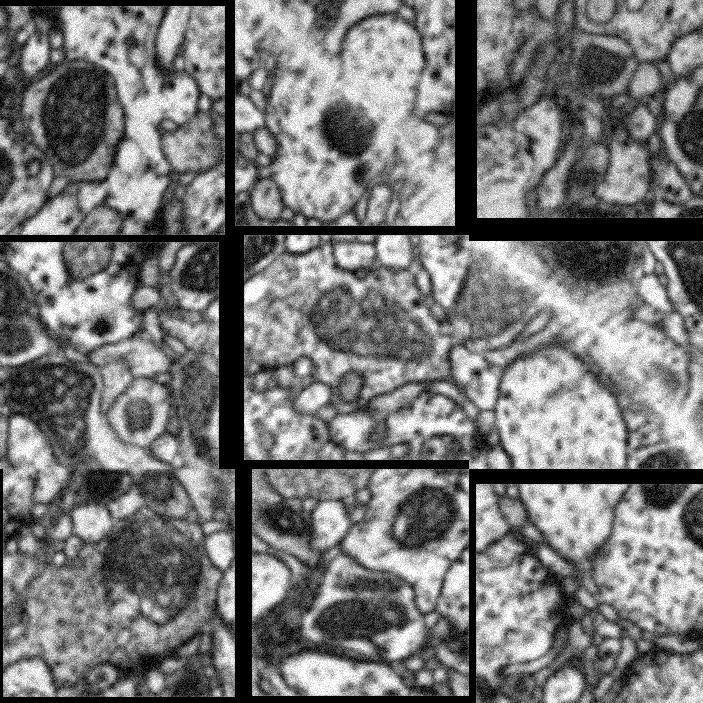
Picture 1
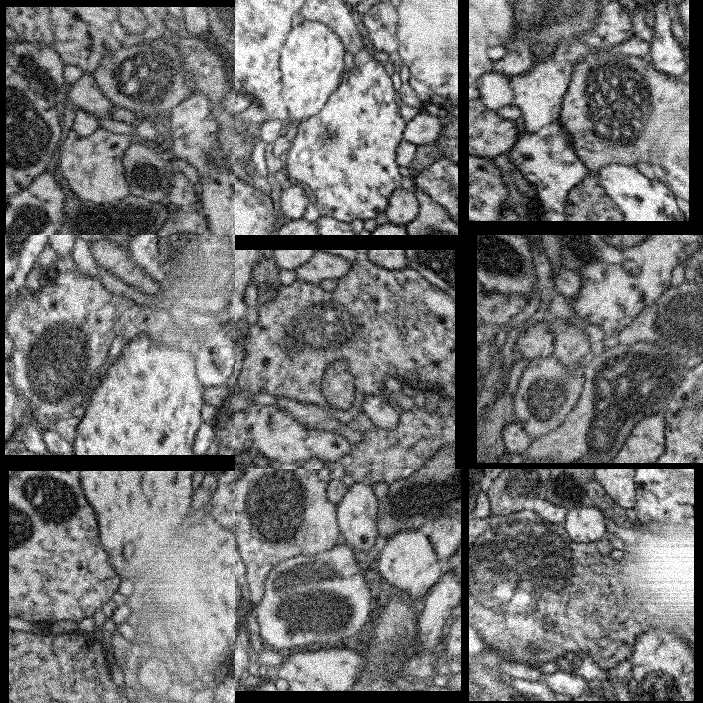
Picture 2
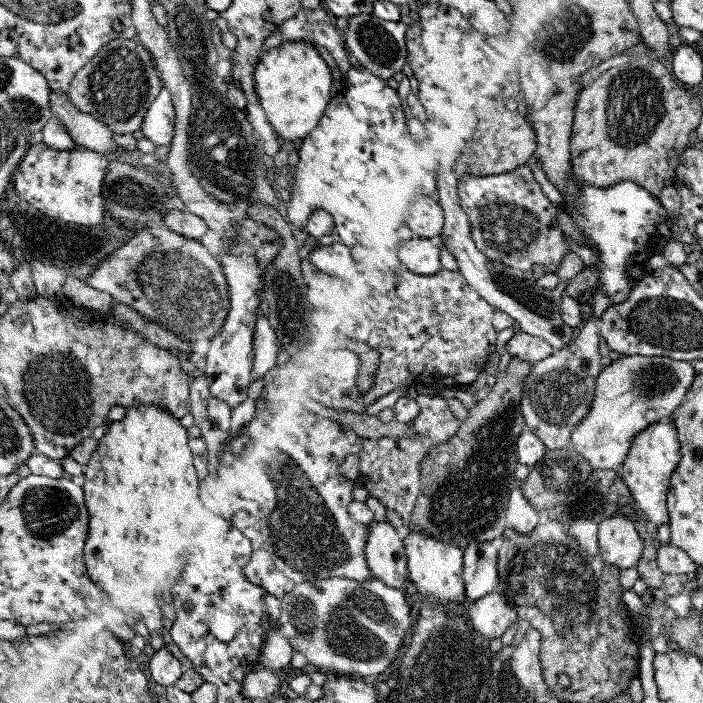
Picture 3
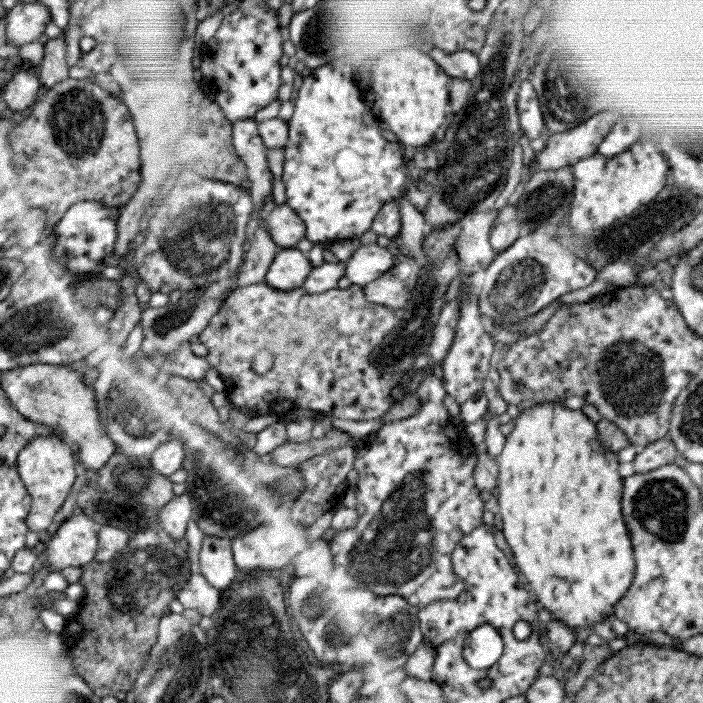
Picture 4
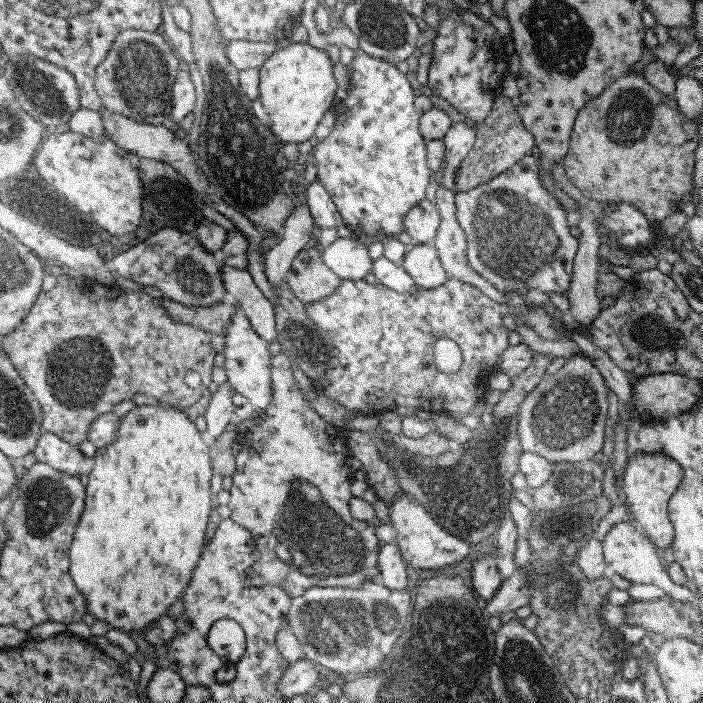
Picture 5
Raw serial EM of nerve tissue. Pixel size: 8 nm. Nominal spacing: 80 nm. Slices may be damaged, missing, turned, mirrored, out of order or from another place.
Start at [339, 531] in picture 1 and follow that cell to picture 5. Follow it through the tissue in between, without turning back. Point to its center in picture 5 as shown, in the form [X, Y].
[392, 567]

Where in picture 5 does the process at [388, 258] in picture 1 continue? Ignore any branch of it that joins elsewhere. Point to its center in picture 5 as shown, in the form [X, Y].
[346, 257]

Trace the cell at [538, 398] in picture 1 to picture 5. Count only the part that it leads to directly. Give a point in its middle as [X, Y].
[148, 500]

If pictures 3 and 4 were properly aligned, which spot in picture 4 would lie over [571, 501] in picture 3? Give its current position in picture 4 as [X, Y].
[127, 504]

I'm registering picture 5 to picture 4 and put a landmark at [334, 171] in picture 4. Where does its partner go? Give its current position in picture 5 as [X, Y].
[374, 163]

